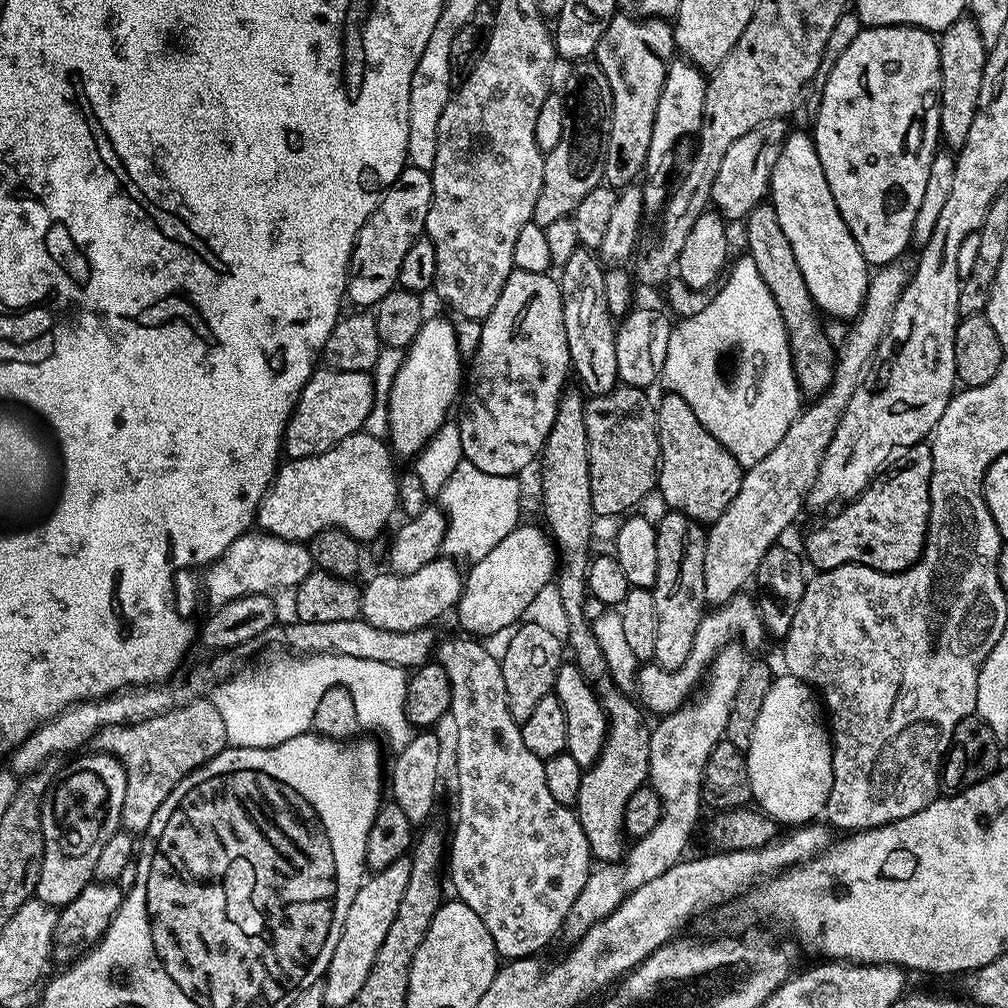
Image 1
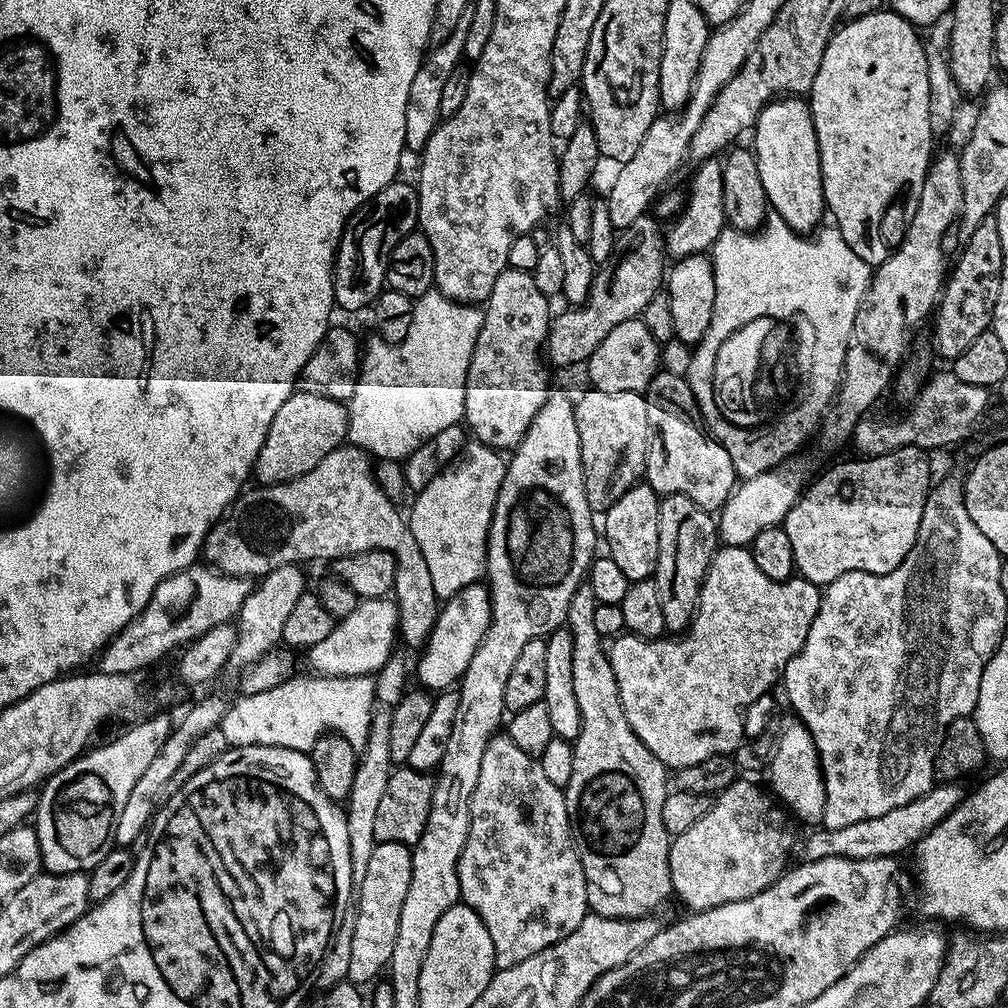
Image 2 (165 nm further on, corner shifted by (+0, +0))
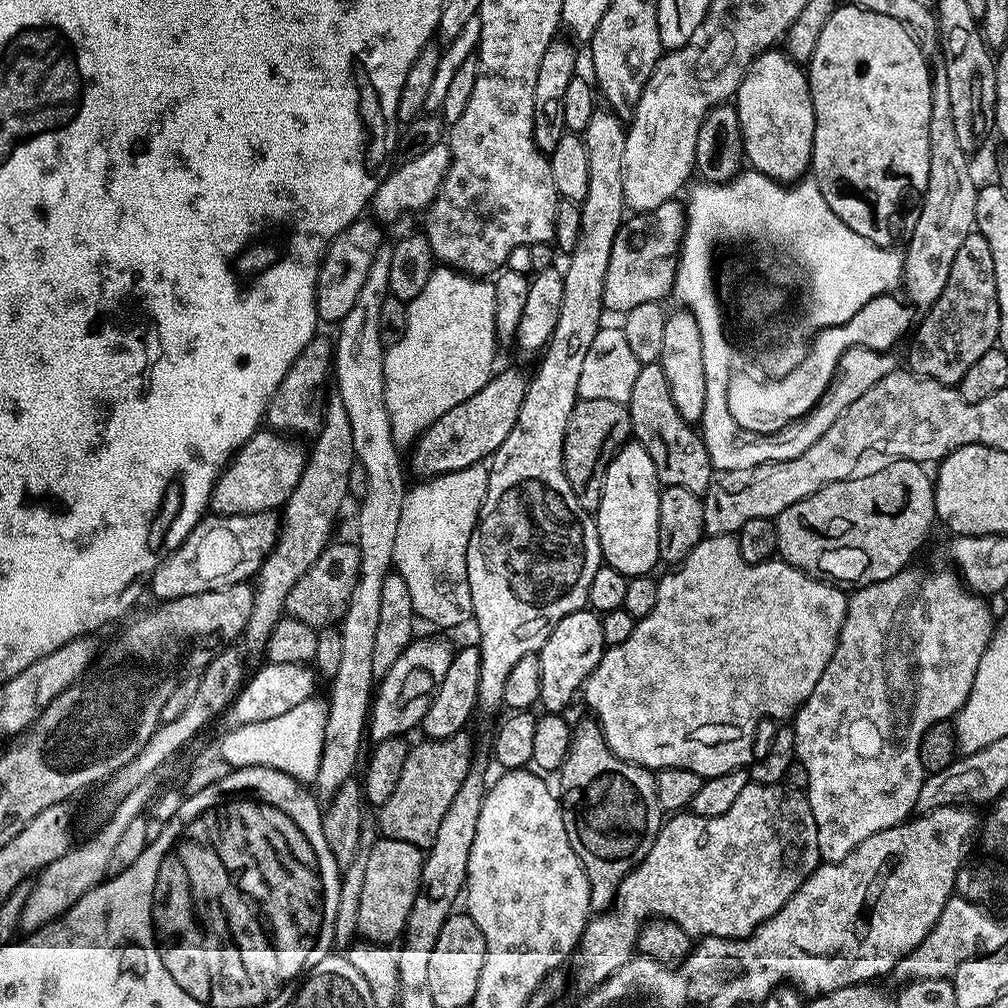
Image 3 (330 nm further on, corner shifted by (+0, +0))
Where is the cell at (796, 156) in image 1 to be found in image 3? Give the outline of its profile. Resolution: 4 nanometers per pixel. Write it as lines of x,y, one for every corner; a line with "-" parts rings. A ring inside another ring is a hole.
769,50
748,67
734,97
744,139
744,154
753,169
782,184
791,184
812,167
814,106
805,69
783,50

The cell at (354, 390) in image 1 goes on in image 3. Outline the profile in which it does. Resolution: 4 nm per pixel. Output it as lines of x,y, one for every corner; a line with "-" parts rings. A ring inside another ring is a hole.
258,430
236,451
235,456
224,467
212,491
210,508
215,515
233,516
234,514
254,514
255,512
276,512
283,509
284,503
294,494
294,486
298,486
298,478
302,478
306,448
299,444
299,439
275,430

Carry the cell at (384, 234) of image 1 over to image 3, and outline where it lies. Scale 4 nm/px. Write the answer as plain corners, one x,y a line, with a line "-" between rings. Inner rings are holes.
361,218
337,234
336,239
328,245
316,279
316,314
323,323
325,320
332,326
339,325
346,314
350,314
354,302
358,302
362,282
366,282
366,273
370,271
370,262
374,262
374,254
378,254
382,243
380,231
381,225
375,219

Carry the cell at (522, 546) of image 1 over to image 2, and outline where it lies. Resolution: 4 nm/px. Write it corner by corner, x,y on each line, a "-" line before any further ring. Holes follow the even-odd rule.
477,582
458,590
452,597
443,601
434,630
430,630
428,641
419,653
420,661
414,664
414,676
421,680
428,690
448,690
463,676
474,650
482,642
492,617
492,600
488,597
487,587

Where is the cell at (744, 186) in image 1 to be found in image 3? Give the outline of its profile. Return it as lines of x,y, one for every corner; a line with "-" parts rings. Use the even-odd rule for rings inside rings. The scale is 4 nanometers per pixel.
679,199
662,202
662,206
654,206
649,212
637,212
629,215
624,225
614,238
614,250
610,250
610,266
606,266
606,282
604,283
604,306
609,313
623,314
634,310
634,306
642,306
642,302
663,301
664,295
671,293
676,287
676,266
680,255
680,245
684,242
684,226
686,208

